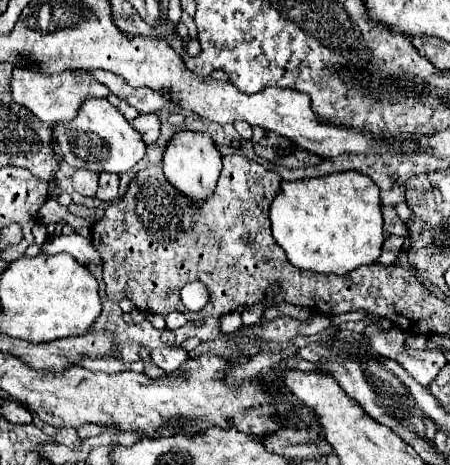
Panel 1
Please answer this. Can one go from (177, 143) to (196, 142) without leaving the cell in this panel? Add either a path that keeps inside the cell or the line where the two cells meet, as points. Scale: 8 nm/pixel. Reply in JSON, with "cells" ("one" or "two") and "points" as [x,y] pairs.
{"cells":"one","points":[[187,143]]}

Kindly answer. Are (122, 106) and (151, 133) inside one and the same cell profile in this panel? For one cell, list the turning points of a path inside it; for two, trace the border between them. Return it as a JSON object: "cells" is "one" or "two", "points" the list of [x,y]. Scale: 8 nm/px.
{"cells":"two","points":[[131,122],[135,121],[141,114]]}

